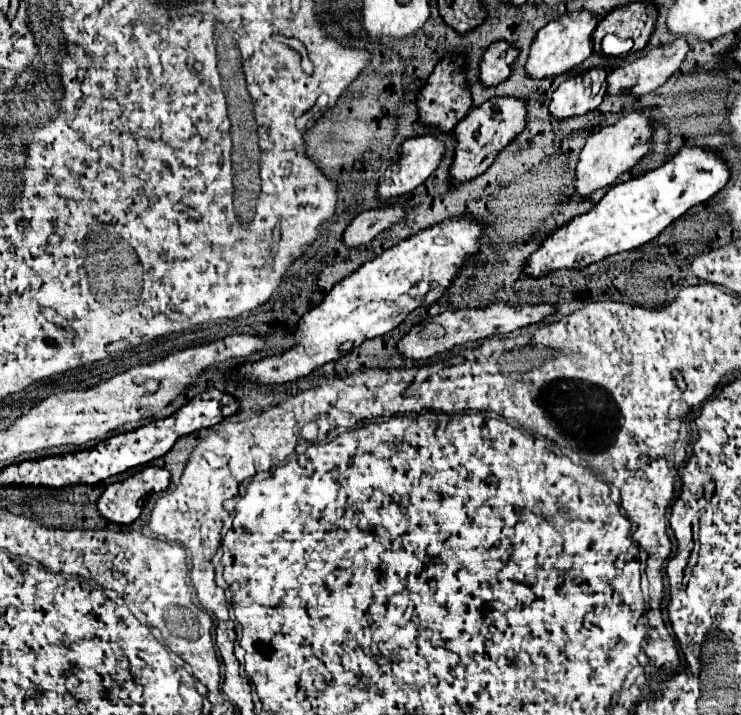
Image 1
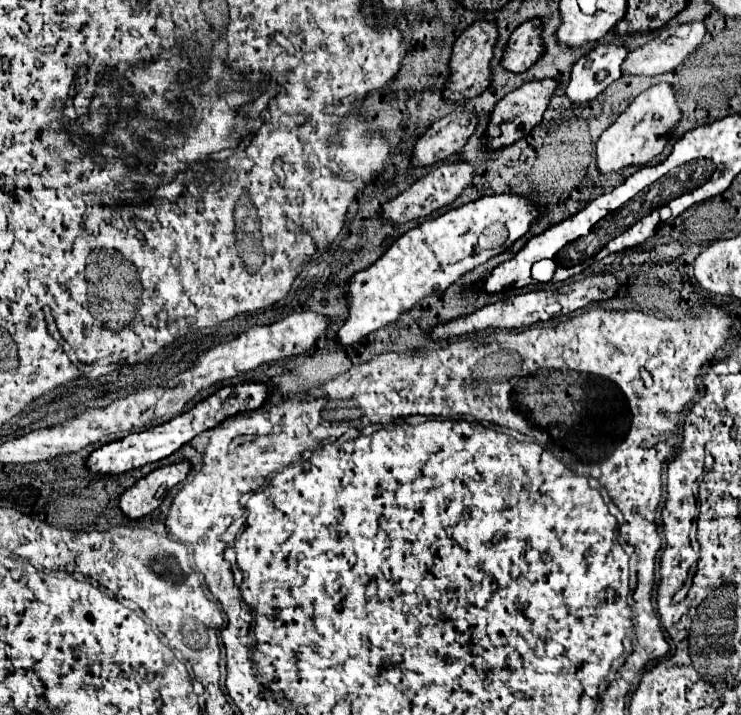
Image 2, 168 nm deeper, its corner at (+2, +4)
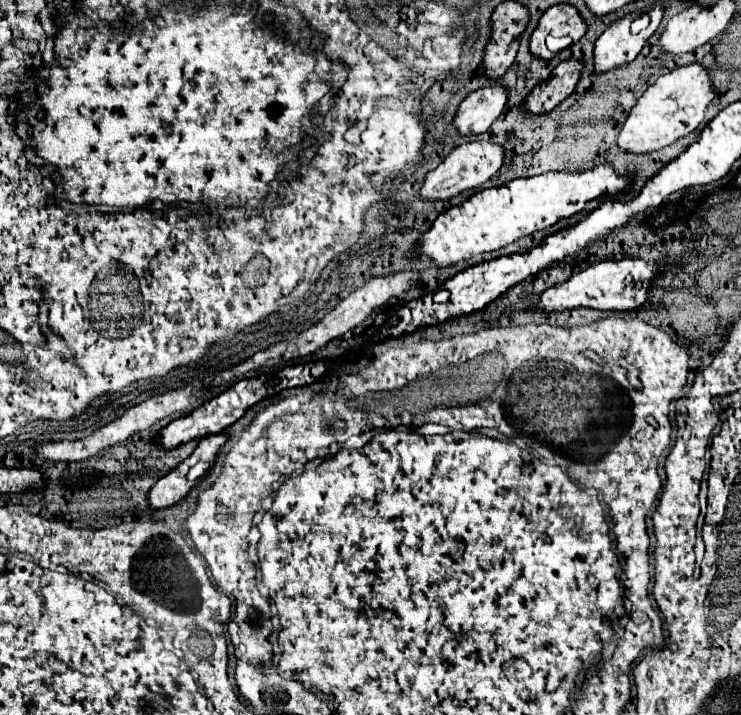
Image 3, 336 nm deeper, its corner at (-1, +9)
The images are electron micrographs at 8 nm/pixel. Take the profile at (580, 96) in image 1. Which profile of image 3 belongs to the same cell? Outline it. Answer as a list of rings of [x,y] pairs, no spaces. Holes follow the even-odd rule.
[[[653,8],[649,26],[645,30],[641,30],[639,34],[631,34],[629,26],[637,16],[639,16],[639,12],[633,12],[617,22],[613,22],[597,38],[595,48],[593,48],[593,74],[603,74],[603,72],[609,72],[613,68],[633,62],[635,56],[641,52],[643,44],[647,42],[647,38],[657,30],[661,16],[663,16],[663,8]]]

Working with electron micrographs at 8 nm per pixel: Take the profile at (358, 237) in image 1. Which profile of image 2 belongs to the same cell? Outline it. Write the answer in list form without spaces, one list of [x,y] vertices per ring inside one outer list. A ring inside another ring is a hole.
[[[456,161],[456,163],[442,163],[438,167],[434,167],[428,175],[424,175],[422,179],[414,181],[404,193],[400,193],[396,199],[388,201],[384,205],[382,217],[390,219],[392,223],[406,223],[406,221],[424,221],[428,215],[432,215],[434,211],[438,211],[444,205],[454,203],[462,191],[472,183],[474,177],[474,167],[466,161]]]

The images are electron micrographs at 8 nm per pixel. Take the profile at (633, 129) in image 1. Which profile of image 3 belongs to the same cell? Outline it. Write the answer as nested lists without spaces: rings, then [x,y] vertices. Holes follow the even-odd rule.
[[[689,64],[675,68],[657,78],[657,82],[651,84],[645,90],[645,94],[637,100],[637,104],[631,108],[617,136],[617,146],[623,152],[631,154],[657,152],[673,144],[677,138],[693,132],[705,120],[705,108],[711,100],[713,100],[713,86],[703,66]]]

